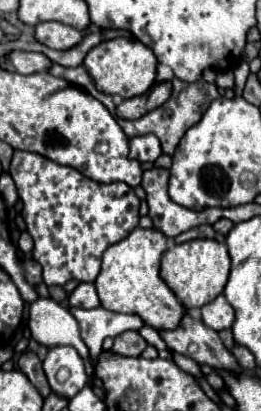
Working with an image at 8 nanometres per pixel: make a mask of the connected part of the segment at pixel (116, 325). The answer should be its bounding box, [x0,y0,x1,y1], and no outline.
[69,307,143,365]

